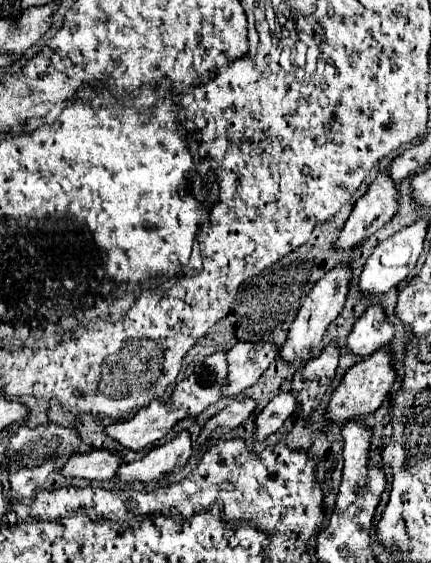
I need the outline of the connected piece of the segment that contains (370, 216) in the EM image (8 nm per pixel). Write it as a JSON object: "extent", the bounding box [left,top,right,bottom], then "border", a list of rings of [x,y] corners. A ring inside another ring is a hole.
{"extent":[337,168,399,250],"border":[[[389,168],[381,170],[369,190],[355,202],[353,212],[341,230],[341,236],[337,240],[337,248],[341,250],[351,250],[359,242],[371,238],[375,230],[383,228],[391,218],[395,216],[399,204],[399,188],[389,178]]]}

